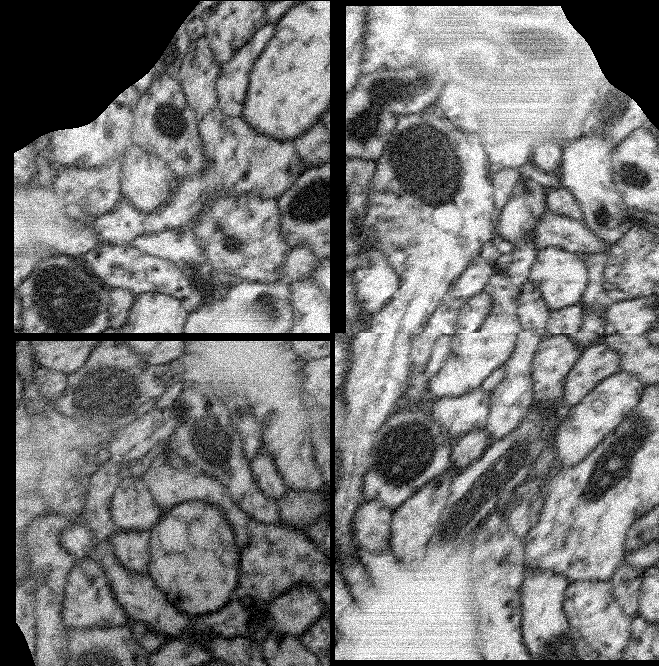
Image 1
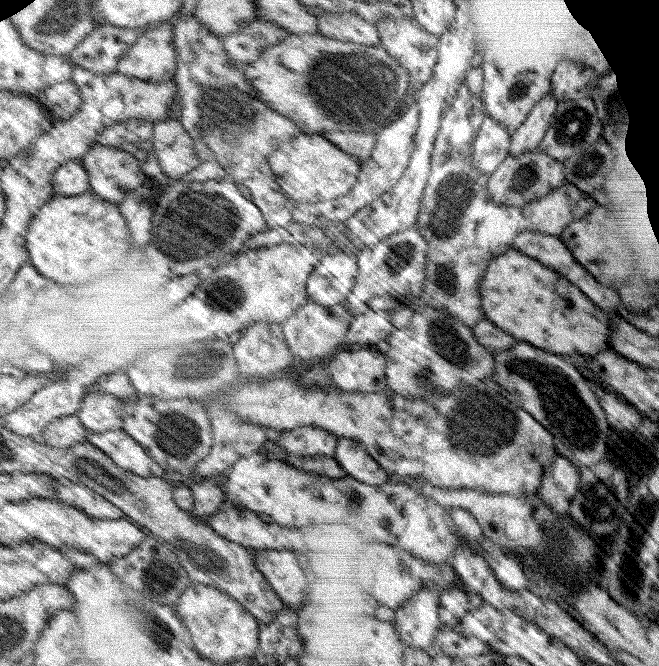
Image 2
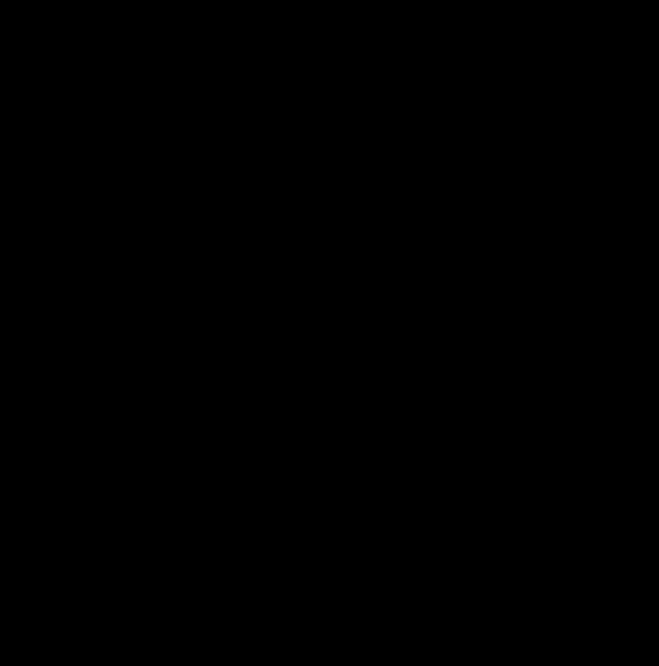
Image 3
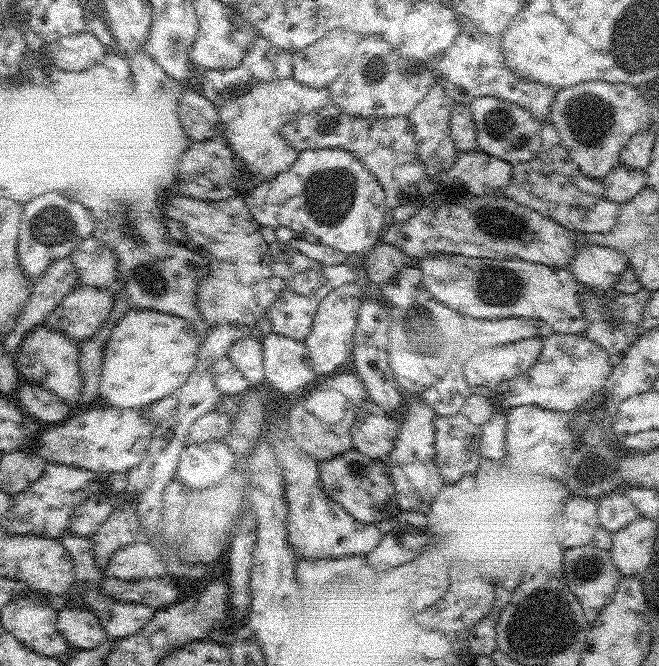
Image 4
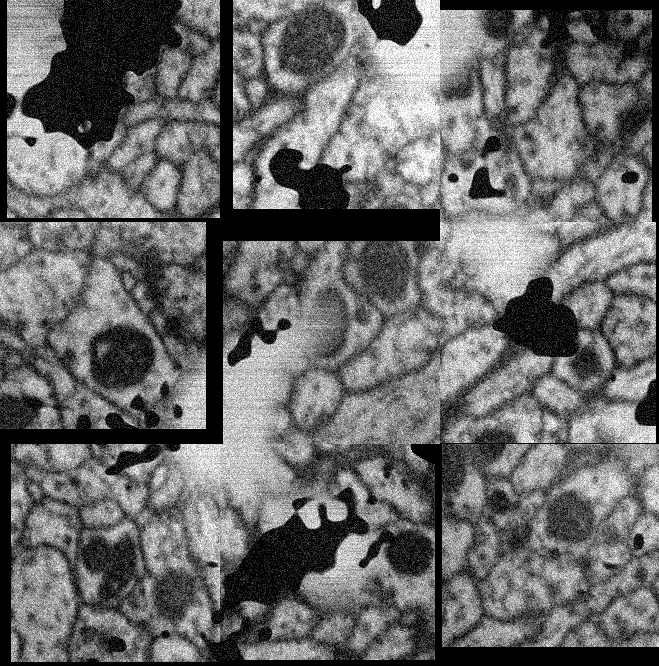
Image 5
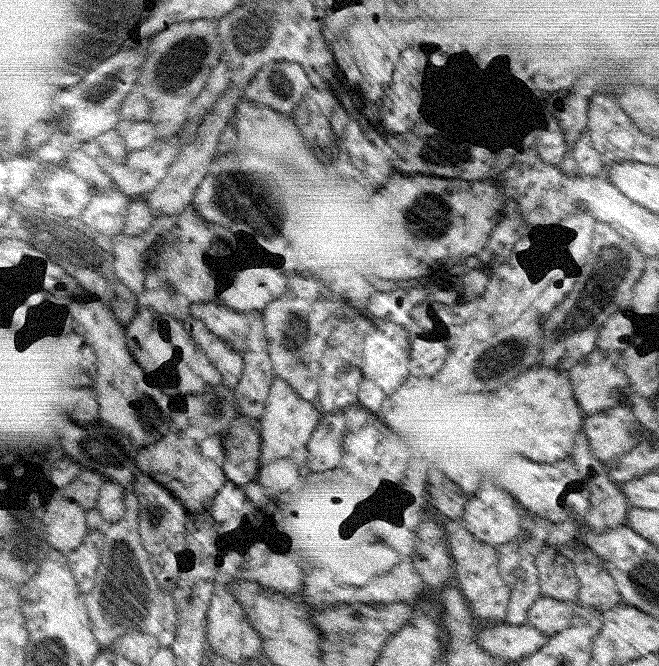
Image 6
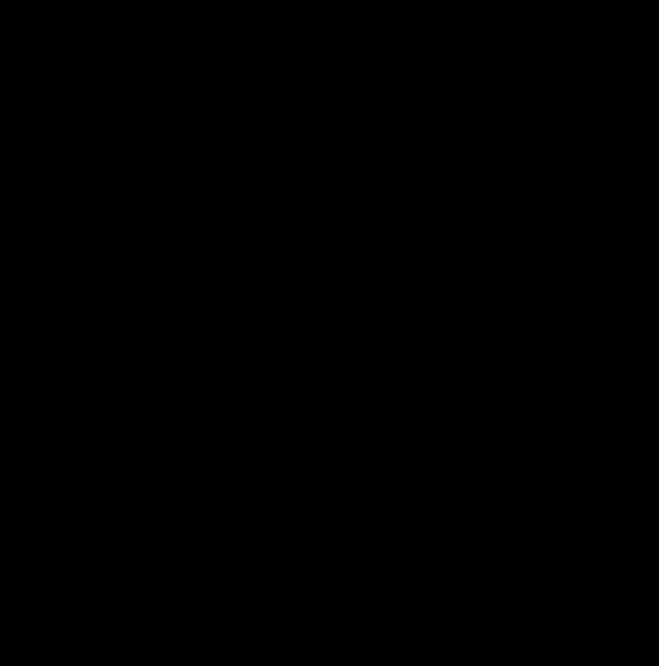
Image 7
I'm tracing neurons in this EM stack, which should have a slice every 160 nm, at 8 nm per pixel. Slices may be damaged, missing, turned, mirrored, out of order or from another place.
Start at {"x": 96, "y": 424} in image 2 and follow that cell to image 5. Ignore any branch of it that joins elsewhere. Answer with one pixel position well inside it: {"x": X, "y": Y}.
{"x": 586, "y": 306}

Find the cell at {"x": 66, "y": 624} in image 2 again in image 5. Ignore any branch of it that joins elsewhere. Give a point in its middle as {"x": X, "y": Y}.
{"x": 423, "y": 160}

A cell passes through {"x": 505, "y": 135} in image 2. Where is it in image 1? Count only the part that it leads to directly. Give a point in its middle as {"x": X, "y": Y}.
{"x": 146, "y": 184}

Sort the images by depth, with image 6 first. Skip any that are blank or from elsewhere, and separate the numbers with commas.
6, 4, 5, 1, 2

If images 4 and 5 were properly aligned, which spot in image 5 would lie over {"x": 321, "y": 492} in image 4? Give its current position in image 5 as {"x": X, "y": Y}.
{"x": 630, "y": 285}

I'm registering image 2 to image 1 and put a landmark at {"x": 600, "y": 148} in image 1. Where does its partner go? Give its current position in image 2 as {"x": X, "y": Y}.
{"x": 526, "y": 640}

